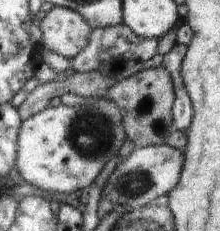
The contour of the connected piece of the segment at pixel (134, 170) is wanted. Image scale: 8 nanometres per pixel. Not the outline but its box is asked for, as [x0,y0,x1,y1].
[102,144,184,210]

